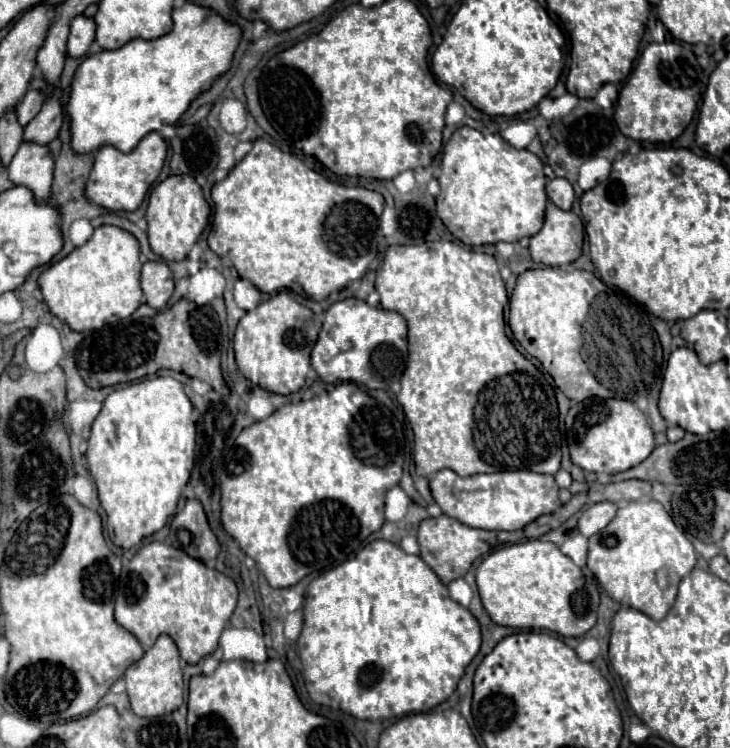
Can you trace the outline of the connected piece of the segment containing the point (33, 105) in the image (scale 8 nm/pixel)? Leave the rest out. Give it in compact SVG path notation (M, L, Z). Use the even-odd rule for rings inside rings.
M29 89L29 91L25 93L25 97L21 99L21 103L17 103L15 111L17 111L17 119L19 119L19 123L21 123L23 127L39 113L43 101L45 101L43 91L39 91L39 89Z

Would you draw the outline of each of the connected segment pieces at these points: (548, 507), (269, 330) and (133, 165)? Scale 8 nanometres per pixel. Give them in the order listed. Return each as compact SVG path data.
M441 469L429 481L431 493L445 515L461 521L467 527L477 529L499 529L519 531L541 515L553 513L561 507L559 487L553 475L541 475L529 469L501 471L501 473L479 473L471 477L459 477L451 469Z
M281 291L239 319L233 337L237 367L253 385L271 393L291 395L305 385L307 371L311 369L309 355L315 347L319 329L321 319L311 309L297 303L289 293Z
M157 131L147 133L139 141L139 145L129 153L123 153L111 145L101 147L95 155L95 165L87 181L89 201L113 211L135 211L143 203L155 179L159 177L165 157L167 157L167 143Z

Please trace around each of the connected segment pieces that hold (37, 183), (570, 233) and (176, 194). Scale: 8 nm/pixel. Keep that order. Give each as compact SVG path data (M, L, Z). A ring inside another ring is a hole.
M23 141L11 159L9 179L13 185L29 187L35 199L47 199L51 195L51 165L55 159L49 145L27 145Z
M547 203L545 223L537 235L531 237L531 257L535 263L559 267L573 263L583 247L583 221L573 211L563 211Z
M171 175L159 185L155 185L149 193L147 205L147 223L149 223L149 245L151 249L167 259L167 261L181 261L189 255L191 247L197 243L199 235L209 223L211 207L203 197L203 189L191 175Z

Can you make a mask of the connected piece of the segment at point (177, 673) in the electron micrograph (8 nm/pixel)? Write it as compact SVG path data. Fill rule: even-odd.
M161 635L155 645L145 651L145 655L125 671L127 695L131 701L131 709L139 717L159 717L175 711L183 703L183 673L179 665L179 651L171 637Z

